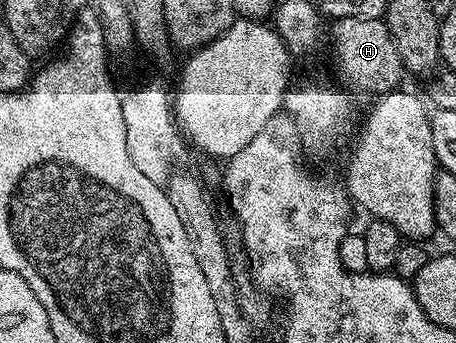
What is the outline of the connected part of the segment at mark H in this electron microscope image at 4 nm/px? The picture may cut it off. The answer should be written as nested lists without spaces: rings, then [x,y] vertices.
[[[341,16],[333,24],[336,25],[333,28],[331,25],[330,40],[332,36],[332,44],[336,47],[336,68],[346,83],[353,84],[360,92],[371,94],[383,94],[401,87],[400,79],[406,76],[406,69],[383,19]]]

